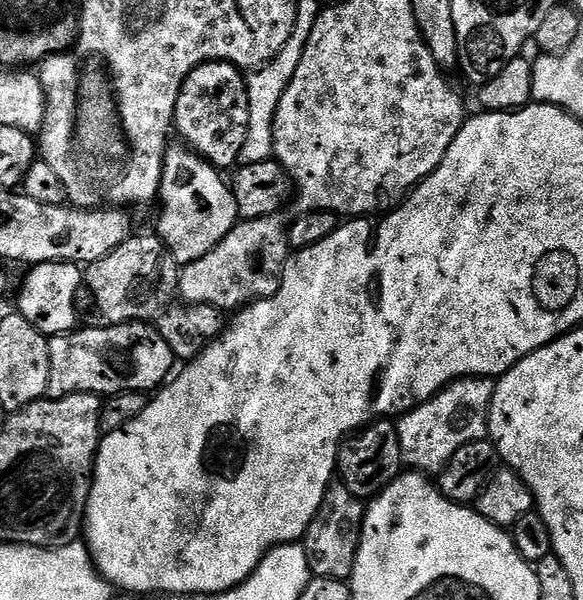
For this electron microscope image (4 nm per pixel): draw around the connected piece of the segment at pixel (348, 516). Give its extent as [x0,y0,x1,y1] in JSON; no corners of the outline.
[303,480,366,582]

